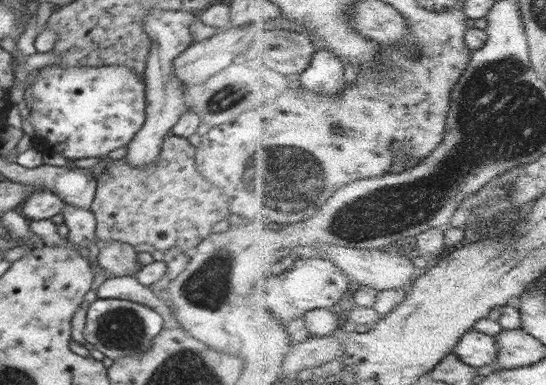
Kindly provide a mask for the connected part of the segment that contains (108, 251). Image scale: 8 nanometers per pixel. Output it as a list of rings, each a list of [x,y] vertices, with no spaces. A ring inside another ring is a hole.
[[[113,239],[106,241],[104,248],[99,251],[97,261],[112,277],[135,275],[131,274],[131,271],[142,267],[137,260],[137,251],[130,244]]]

